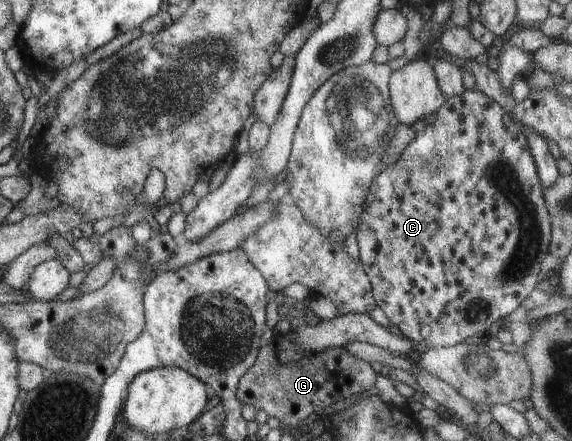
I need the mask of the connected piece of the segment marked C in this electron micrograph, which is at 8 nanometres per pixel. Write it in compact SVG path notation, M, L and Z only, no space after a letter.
M476 88L446 98L444 105L436 112L434 123L429 124L422 133L416 134L414 141L406 145L398 161L385 166L378 173L378 177L374 177L366 195L366 205L362 207L356 237L360 249L360 263L372 285L376 305L400 329L401 335L414 341L419 349L448 348L465 342L466 338L475 333L488 330L494 321L512 313L537 287L538 280L542 277L540 263L549 253L551 242L550 214L544 201L537 165L522 125L518 125L511 113Z

